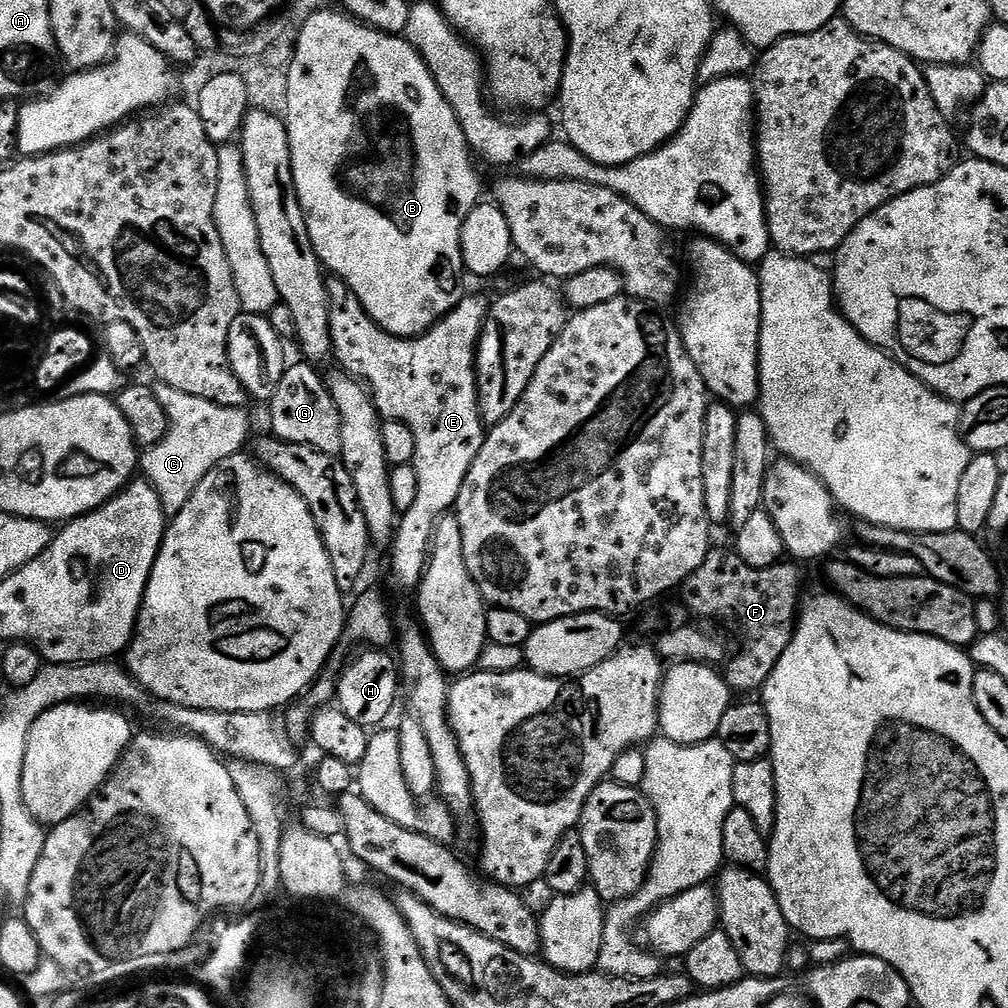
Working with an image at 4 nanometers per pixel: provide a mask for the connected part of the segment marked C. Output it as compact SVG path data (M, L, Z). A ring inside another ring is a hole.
M162 383L155 385L156 397L162 404L162 410L168 415L168 433L162 442L143 449L138 456L138 468L143 479L147 480L158 494L162 502L162 510L165 517L171 518L180 513L190 502L190 494L198 490L198 482L218 466L226 458L230 458L236 452L245 451L244 443L248 440L248 412L242 408L230 406L218 406L218 402L206 402L206 398L194 398L194 394L182 394L182 390L174 390L174 386L166 386Z

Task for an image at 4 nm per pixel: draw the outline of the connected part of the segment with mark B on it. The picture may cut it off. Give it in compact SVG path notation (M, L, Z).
M325 10L313 16L299 28L296 34L292 61L287 70L289 78L286 123L288 125L288 141L292 151L292 173L294 186L300 199L300 205L306 218L306 226L310 230L310 242L316 251L316 257L329 273L337 272L343 283L352 294L362 302L366 314L382 330L392 336L420 336L429 332L440 319L451 314L462 299L460 279L466 276L460 235L462 226L477 204L481 203L480 176L472 165L473 153L470 151L462 126L438 82L430 74L426 62L413 44L408 43L403 35L388 36L373 28L367 28L359 20L352 19L343 11Z

